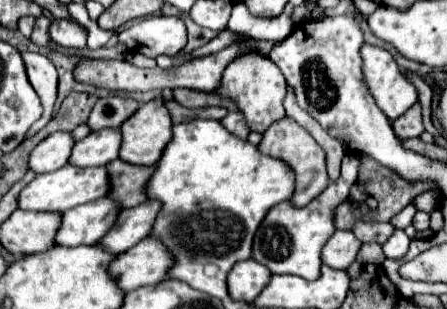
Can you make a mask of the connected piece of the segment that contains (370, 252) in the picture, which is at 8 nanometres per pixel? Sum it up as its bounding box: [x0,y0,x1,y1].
[356,243,385,266]

